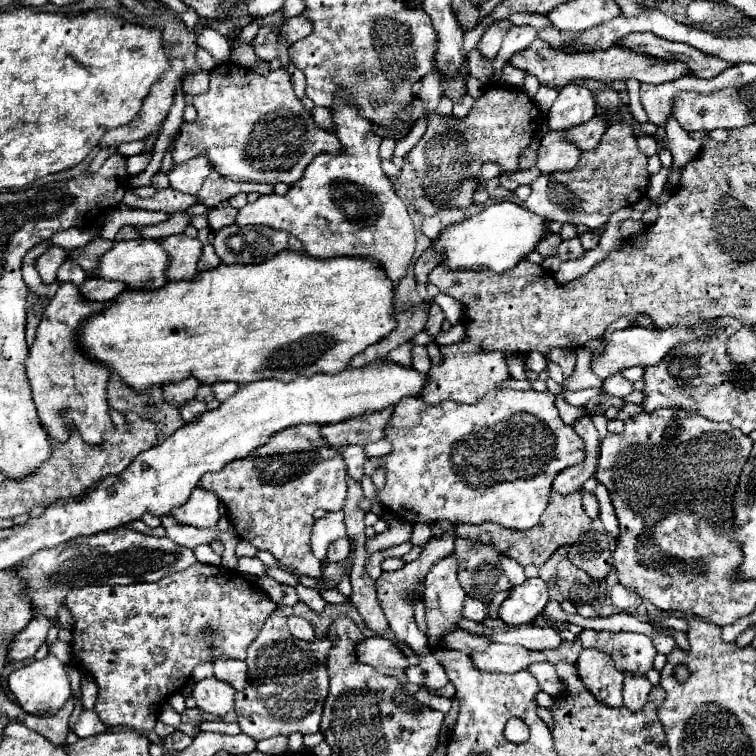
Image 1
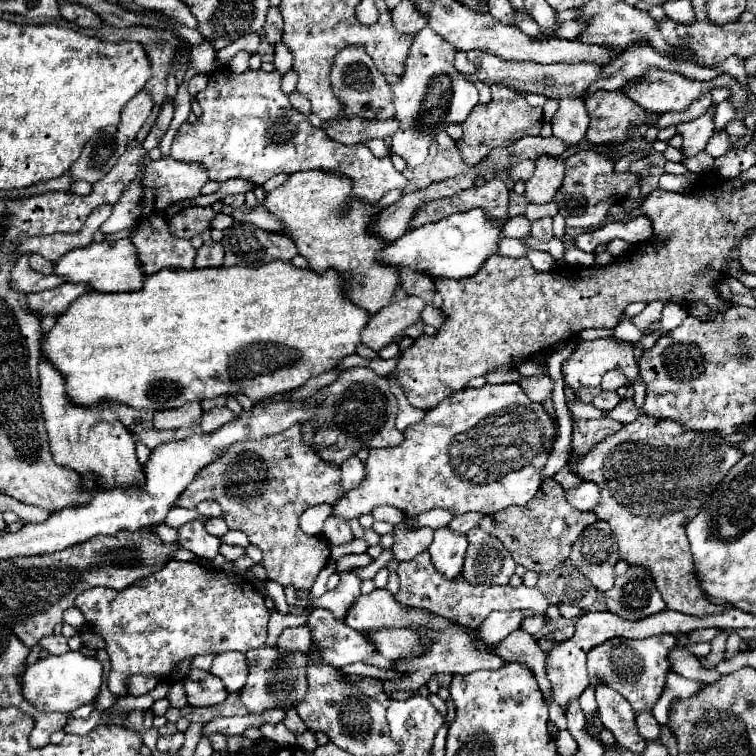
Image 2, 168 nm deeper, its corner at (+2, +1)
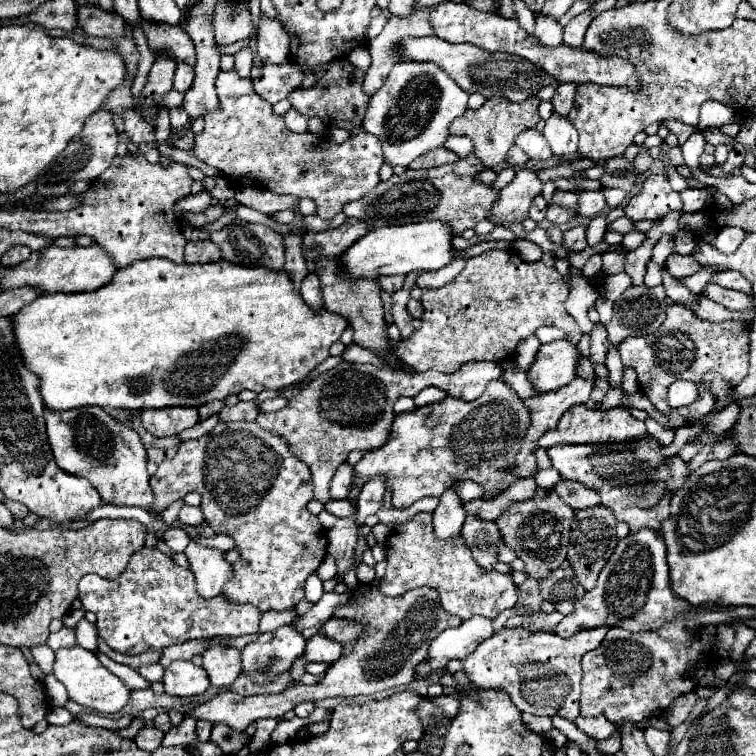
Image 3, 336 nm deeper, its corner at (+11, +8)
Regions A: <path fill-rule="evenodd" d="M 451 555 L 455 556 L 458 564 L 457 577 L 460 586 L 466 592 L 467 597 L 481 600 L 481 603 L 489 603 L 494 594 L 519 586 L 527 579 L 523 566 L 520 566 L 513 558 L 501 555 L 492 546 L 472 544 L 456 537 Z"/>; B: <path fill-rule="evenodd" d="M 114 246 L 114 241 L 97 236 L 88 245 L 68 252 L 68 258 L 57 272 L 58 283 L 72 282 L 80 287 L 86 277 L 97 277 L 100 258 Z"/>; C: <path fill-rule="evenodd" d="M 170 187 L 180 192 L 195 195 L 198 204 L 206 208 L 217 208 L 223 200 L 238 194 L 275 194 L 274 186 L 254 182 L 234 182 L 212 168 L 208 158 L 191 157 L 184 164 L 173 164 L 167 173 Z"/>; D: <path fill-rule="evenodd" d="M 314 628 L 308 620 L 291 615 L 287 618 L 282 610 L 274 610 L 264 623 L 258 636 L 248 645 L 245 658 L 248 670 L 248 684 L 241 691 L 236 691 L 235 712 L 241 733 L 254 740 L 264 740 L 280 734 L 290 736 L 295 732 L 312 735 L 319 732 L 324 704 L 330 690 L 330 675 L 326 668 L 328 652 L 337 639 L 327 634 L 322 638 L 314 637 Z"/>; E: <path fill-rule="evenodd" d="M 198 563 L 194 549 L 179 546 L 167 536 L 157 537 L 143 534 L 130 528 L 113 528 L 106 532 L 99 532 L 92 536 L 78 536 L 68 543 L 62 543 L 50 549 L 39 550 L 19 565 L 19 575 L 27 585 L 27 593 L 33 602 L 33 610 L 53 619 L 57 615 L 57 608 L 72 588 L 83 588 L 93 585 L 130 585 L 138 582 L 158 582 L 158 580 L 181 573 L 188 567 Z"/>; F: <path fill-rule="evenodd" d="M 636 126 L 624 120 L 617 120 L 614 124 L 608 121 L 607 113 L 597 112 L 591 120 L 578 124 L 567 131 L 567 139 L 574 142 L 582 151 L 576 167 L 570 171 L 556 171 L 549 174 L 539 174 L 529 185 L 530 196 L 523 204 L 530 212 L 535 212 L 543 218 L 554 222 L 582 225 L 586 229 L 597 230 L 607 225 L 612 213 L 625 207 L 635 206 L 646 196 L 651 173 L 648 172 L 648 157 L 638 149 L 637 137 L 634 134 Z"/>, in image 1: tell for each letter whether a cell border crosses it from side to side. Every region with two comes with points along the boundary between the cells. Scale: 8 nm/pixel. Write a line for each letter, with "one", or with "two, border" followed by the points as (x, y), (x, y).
A: two, border (501, 555), (499, 562), (511, 586)
B: two, border (68, 258), (71, 257), (87, 276)
C: two, border (213, 169), (200, 184), (195, 195)
D: two, border (287, 618), (286, 625), (288, 631), (293, 636), (305, 640), (310, 640), (314, 637)
E: one
F: two, border (609, 123), (595, 146), (582, 151)

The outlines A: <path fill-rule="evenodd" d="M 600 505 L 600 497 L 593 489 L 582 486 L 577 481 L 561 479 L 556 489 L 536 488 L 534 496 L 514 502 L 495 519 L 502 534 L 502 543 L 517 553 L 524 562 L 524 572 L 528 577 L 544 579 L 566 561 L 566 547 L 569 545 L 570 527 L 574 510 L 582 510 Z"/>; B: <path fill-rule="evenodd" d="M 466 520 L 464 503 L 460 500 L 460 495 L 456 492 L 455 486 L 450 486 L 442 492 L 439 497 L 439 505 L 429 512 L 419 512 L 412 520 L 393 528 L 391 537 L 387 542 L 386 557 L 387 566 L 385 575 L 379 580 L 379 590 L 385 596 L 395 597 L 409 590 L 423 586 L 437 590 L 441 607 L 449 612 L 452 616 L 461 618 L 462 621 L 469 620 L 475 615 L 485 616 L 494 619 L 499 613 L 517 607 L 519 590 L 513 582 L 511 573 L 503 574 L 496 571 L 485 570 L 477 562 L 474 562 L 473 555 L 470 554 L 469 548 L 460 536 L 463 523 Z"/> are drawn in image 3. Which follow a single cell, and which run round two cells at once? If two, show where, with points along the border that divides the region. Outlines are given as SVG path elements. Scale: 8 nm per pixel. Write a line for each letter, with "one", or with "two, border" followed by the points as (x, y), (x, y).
A: two, border (555, 490), (564, 501), (573, 511)
B: two, border (432, 513), (433, 534), (438, 539), (448, 540), (459, 535)

